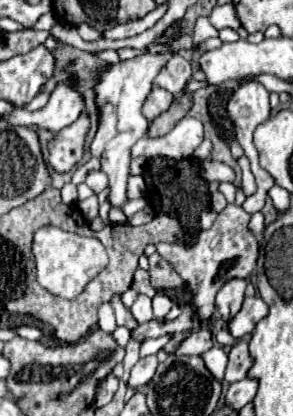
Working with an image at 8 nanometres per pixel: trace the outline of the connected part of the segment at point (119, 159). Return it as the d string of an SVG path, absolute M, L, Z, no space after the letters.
M150 47L146 55L140 55L132 61L122 61L118 65L110 65L100 77L96 85L96 105L100 109L100 125L98 133L92 141L92 155L100 159L102 171L110 179L110 201L112 205L122 207L126 203L126 181L130 175L130 149L132 145L148 133L148 119L144 119L142 106L152 89L152 81L158 75L160 67L172 57L166 47Z

